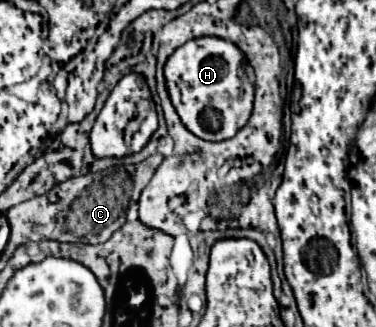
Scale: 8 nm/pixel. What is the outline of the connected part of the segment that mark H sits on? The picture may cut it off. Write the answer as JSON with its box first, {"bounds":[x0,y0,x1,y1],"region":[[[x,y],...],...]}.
{"bounds":[164,37,254,139],"region":[[[198,37],[178,47],[164,65],[170,99],[184,125],[200,139],[232,139],[250,119],[254,85],[242,73],[244,53],[232,41],[220,37]]]}

